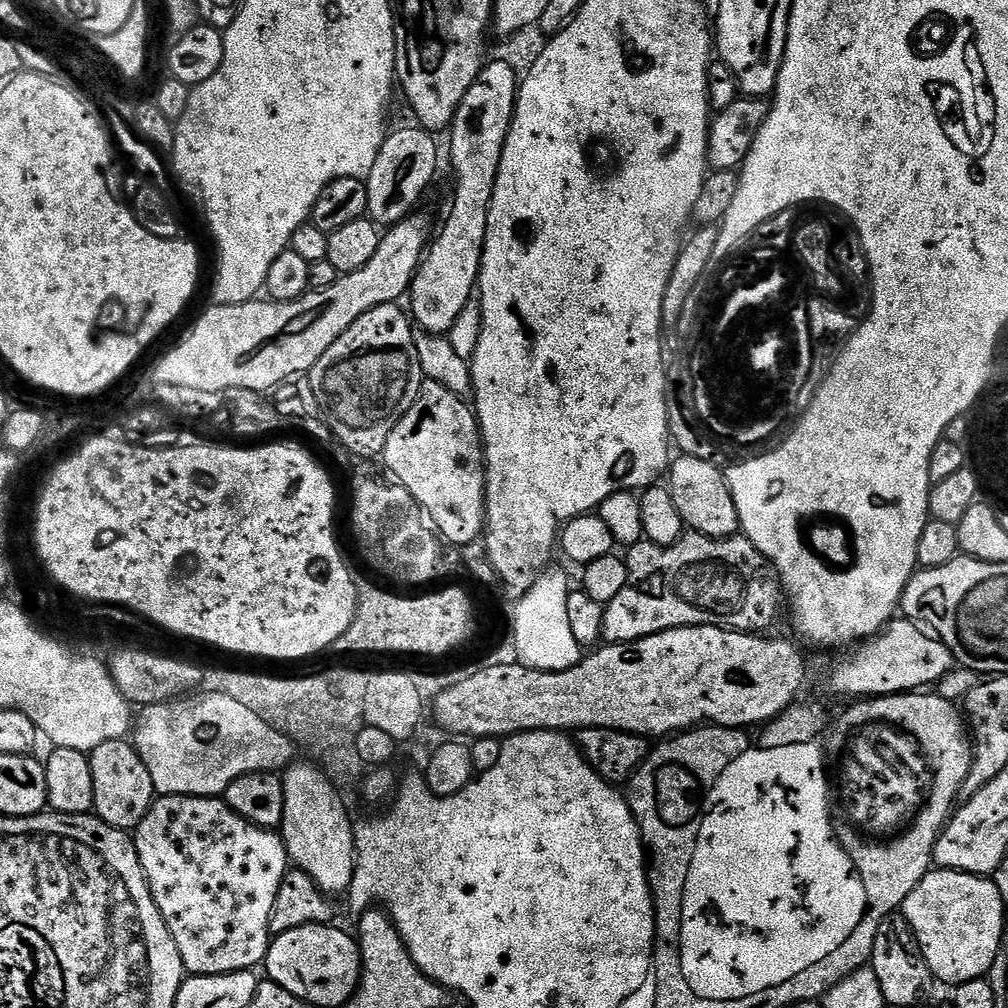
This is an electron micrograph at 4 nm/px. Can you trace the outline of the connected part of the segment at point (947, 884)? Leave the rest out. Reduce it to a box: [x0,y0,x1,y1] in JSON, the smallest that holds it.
[902,870,1006,986]

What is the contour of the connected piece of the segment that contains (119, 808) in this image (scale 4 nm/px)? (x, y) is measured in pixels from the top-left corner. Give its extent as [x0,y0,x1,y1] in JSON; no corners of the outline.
[88,739,158,830]

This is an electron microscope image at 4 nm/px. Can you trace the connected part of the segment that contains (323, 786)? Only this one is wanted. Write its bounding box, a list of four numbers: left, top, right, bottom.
[279,763,356,894]

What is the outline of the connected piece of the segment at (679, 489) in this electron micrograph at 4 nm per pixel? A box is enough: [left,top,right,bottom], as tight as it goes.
[666,455,740,538]

